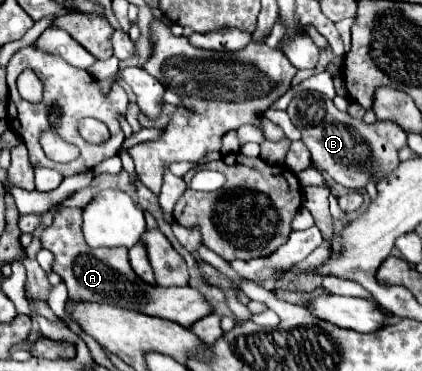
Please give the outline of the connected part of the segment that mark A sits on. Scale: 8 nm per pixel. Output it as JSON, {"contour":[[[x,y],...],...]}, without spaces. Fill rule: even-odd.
{"contour":[[[58,206],[52,212],[54,212],[54,222],[48,228],[44,228],[44,232],[40,234],[40,244],[42,248],[54,254],[52,270],[68,286],[70,298],[122,306],[122,308],[136,310],[148,316],[172,320],[184,328],[192,326],[196,320],[214,312],[214,306],[196,288],[190,288],[190,286],[160,288],[160,286],[148,286],[146,282],[142,282],[130,268],[128,250],[124,248],[96,248],[96,250],[92,248],[90,250],[90,246],[84,242],[84,236],[80,232],[78,210]]]}

